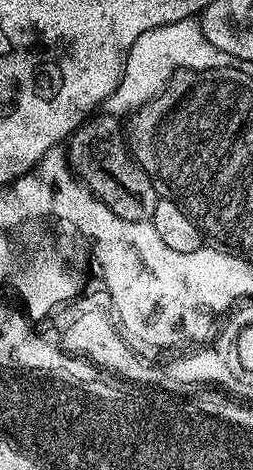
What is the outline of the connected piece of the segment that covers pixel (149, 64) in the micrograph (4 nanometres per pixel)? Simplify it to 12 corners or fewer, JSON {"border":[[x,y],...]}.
{"border":[[193,17],[132,43],[104,109],[125,118],[179,69],[231,68]]}

